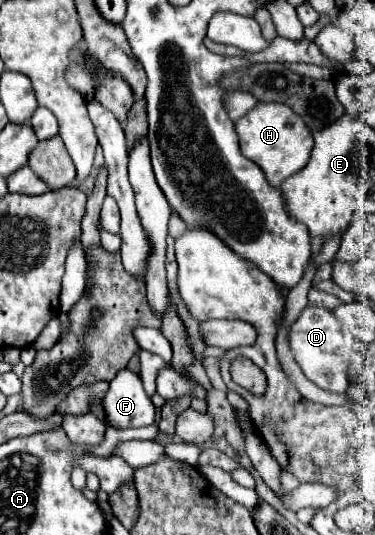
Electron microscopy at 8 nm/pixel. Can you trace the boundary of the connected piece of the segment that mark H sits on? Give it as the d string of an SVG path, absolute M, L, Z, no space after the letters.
M259 103L235 125L239 125L241 153L263 169L265 179L273 187L279 187L283 179L297 173L303 165L307 165L311 157L314 147L312 134L309 129L305 129L305 121L301 121L301 117L297 117L297 113L293 113L293 109L285 105Z

